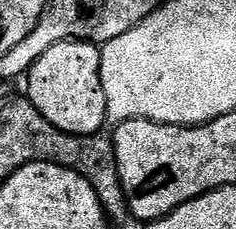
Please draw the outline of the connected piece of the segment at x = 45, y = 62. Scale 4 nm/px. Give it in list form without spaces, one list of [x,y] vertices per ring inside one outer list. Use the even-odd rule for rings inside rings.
[[[67,40],[54,50],[46,50],[28,72],[27,99],[58,130],[75,136],[89,136],[101,131],[108,120],[108,103],[100,77],[101,49],[83,40]]]

